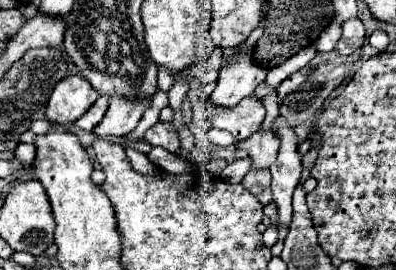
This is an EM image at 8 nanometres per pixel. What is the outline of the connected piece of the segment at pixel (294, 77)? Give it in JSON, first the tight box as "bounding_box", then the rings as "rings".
{"bounding_box":[277,50,359,128],"rings":[[[331,50],[327,54],[317,54],[305,68],[301,68],[299,72],[291,74],[287,80],[281,82],[279,90],[277,90],[277,102],[279,102],[279,110],[281,110],[281,116],[287,120],[287,124],[291,128],[299,126],[301,122],[313,118],[323,102],[329,98],[329,94],[343,82],[347,80],[347,76],[351,74],[353,70],[353,64],[359,60],[359,50],[355,54],[351,54],[349,58],[347,56],[341,56],[339,52]]]}

